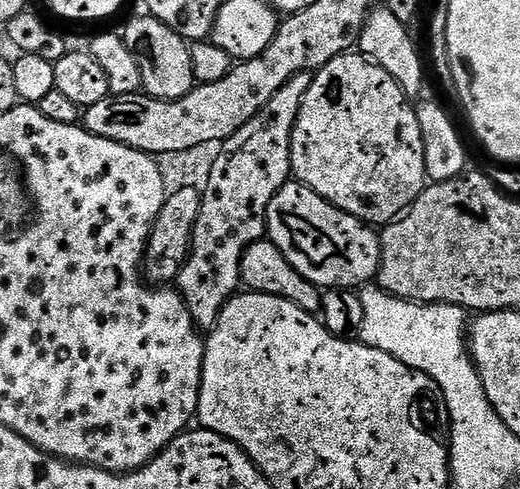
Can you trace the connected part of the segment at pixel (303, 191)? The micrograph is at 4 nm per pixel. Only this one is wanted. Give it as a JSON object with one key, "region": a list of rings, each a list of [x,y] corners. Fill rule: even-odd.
{"region":[[[290,182],[281,187],[265,212],[265,226],[268,239],[279,246],[283,258],[322,290],[360,289],[376,277],[381,265],[380,235],[364,220],[339,210],[306,184]]]}

